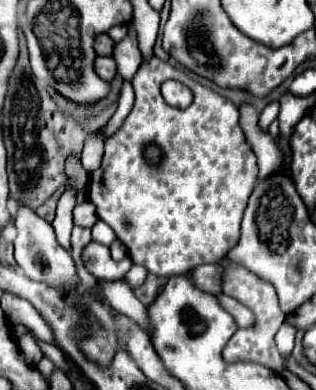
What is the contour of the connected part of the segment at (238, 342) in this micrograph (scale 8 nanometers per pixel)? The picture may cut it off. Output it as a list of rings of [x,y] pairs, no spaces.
[[[230,263],[230,265],[222,265],[222,267],[226,267],[226,269],[222,269],[224,275],[220,277],[220,279],[222,279],[222,293],[238,299],[238,301],[240,301],[242,305],[246,305],[246,307],[254,313],[254,317],[256,317],[256,321],[254,321],[252,327],[248,327],[248,329],[238,329],[238,331],[230,337],[228,345],[224,347],[224,359],[226,359],[228,363],[250,361],[250,363],[258,363],[258,365],[264,365],[264,367],[280,373],[280,371],[284,369],[284,361],[282,361],[280,353],[278,353],[278,349],[276,349],[276,345],[274,345],[274,335],[276,335],[276,331],[280,329],[280,325],[284,323],[284,313],[282,313],[280,305],[278,305],[276,289],[272,287],[272,283],[264,281],[262,277],[256,277],[256,275],[254,275],[252,271],[248,271],[244,265],[232,265],[232,263]]]

